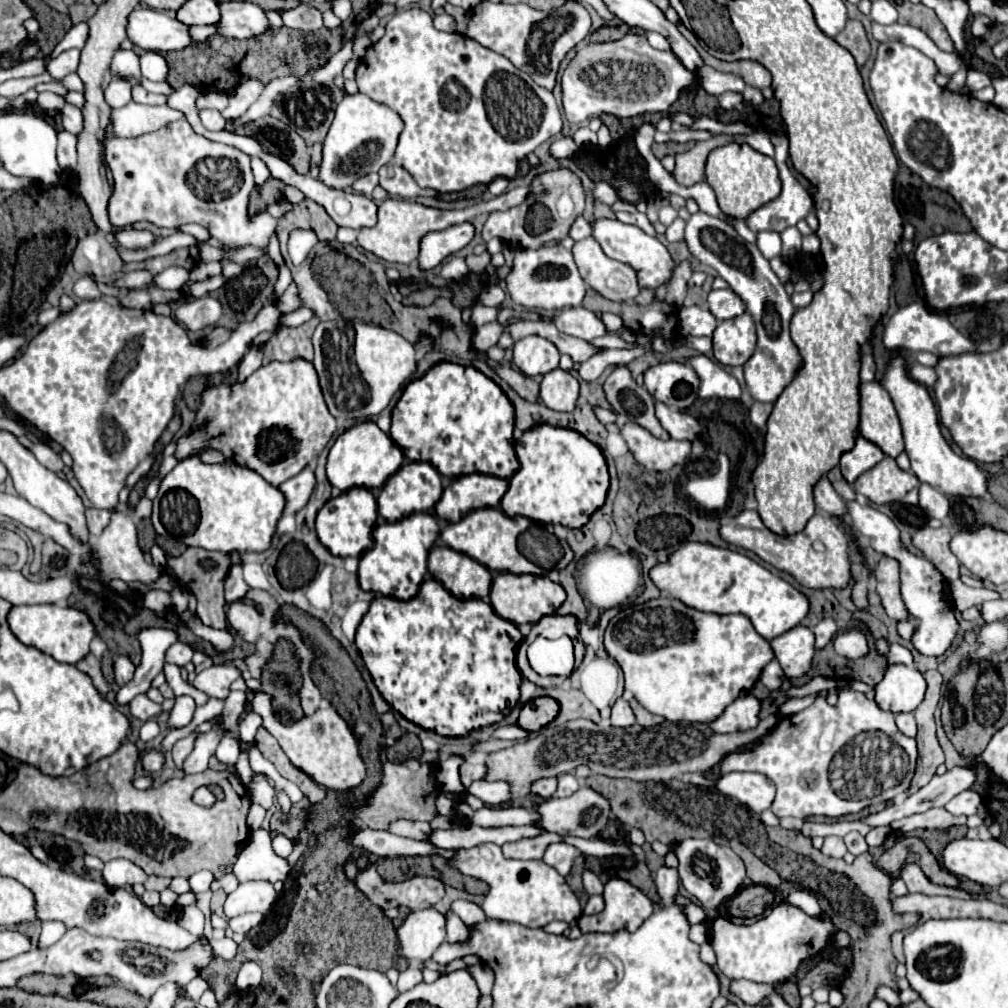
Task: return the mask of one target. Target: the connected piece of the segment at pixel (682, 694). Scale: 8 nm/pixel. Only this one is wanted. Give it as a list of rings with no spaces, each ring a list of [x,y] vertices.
[[[661,595],[657,599],[619,609],[605,629],[605,651],[621,665],[625,689],[631,691],[649,713],[661,715],[667,721],[689,723],[711,723],[717,719],[727,705],[751,691],[763,667],[773,659],[769,641],[753,629],[745,615],[717,615],[697,611],[671,595]]]

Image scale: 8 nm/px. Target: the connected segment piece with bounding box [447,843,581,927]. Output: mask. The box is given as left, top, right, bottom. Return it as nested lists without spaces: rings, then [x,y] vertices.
[[[495,843],[457,849],[455,855],[447,861],[463,875],[471,875],[489,885],[483,911],[493,919],[513,921],[525,927],[543,927],[555,919],[569,923],[581,915],[581,905],[569,889],[565,877],[543,861],[509,861],[503,857],[501,847]]]

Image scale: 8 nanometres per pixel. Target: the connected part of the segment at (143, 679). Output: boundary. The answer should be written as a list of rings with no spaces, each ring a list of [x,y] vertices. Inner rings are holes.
[[[143,629],[137,639],[141,643],[141,663],[135,677],[115,693],[117,705],[127,705],[135,695],[147,693],[153,677],[163,671],[163,655],[177,641],[177,635],[169,629]]]

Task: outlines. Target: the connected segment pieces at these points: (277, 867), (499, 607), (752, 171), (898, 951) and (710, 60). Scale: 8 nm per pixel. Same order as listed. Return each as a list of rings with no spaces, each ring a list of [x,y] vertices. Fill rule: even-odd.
[[[265,829],[253,831],[249,837],[249,843],[239,853],[233,875],[239,879],[239,883],[245,881],[285,881],[289,873],[293,871],[291,865],[279,855],[275,855],[271,847],[271,835]]]
[[[499,573],[489,591],[491,607],[499,617],[519,625],[519,623],[535,623],[543,615],[555,613],[555,609],[565,601],[565,591],[559,583],[553,583],[547,575],[535,577],[535,575],[515,575],[515,573]]]
[[[727,143],[717,147],[707,157],[705,177],[717,195],[717,203],[723,213],[731,217],[747,217],[751,211],[773,201],[781,193],[781,179],[777,165],[771,157],[755,151],[747,143]]]
[[[897,931],[897,933],[893,933],[893,935],[891,935],[893,955],[897,957],[897,961],[899,961],[899,963],[903,963],[903,961],[905,961],[905,957],[903,957],[903,937],[905,937],[905,933],[903,933],[903,931]]]
[[[699,51],[701,53],[701,59],[705,65],[713,67],[715,71],[721,71],[721,73],[733,73],[733,75],[739,75],[747,85],[755,87],[755,89],[765,89],[771,85],[771,73],[757,61],[733,61],[733,63],[727,63],[727,61],[719,61],[715,57],[711,57],[707,51]]]

